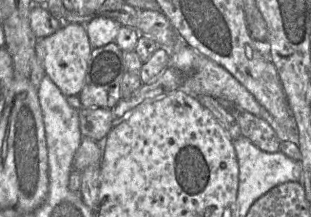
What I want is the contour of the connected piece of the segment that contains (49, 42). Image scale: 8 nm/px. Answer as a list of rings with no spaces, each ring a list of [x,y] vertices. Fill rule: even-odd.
[[[72,23],[40,41],[44,50],[45,74],[65,97],[79,95],[84,85],[88,62],[93,49],[90,46],[85,26]]]

